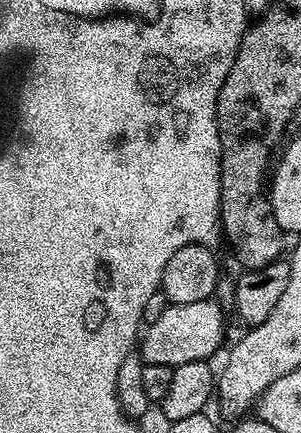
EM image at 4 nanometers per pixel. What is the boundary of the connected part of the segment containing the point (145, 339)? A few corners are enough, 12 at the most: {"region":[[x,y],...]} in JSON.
{"region":[[212,299],[168,304],[142,330],[149,365],[211,359],[224,348],[223,309]]}

